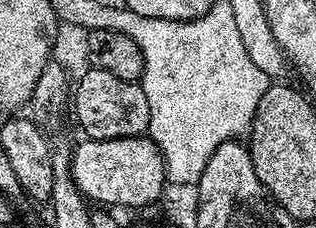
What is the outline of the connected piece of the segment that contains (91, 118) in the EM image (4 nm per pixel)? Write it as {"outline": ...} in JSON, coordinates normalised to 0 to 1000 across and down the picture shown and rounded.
{"outline":[[[285,298],[269,329],[244,342],[231,373],[231,487],[266,566],[272,596],[294,618],[342,618],[345,610],[396,610],[399,601],[446,601],[472,557],[472,434],[459,434],[449,368],[370,346],[370,329],[345,329],[345,311]]]}

